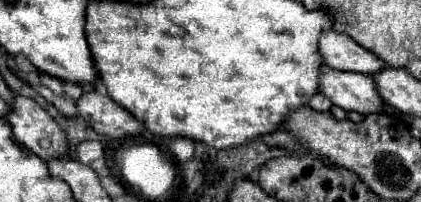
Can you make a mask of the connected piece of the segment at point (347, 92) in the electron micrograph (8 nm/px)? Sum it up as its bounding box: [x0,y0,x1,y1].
[318,66,384,114]

